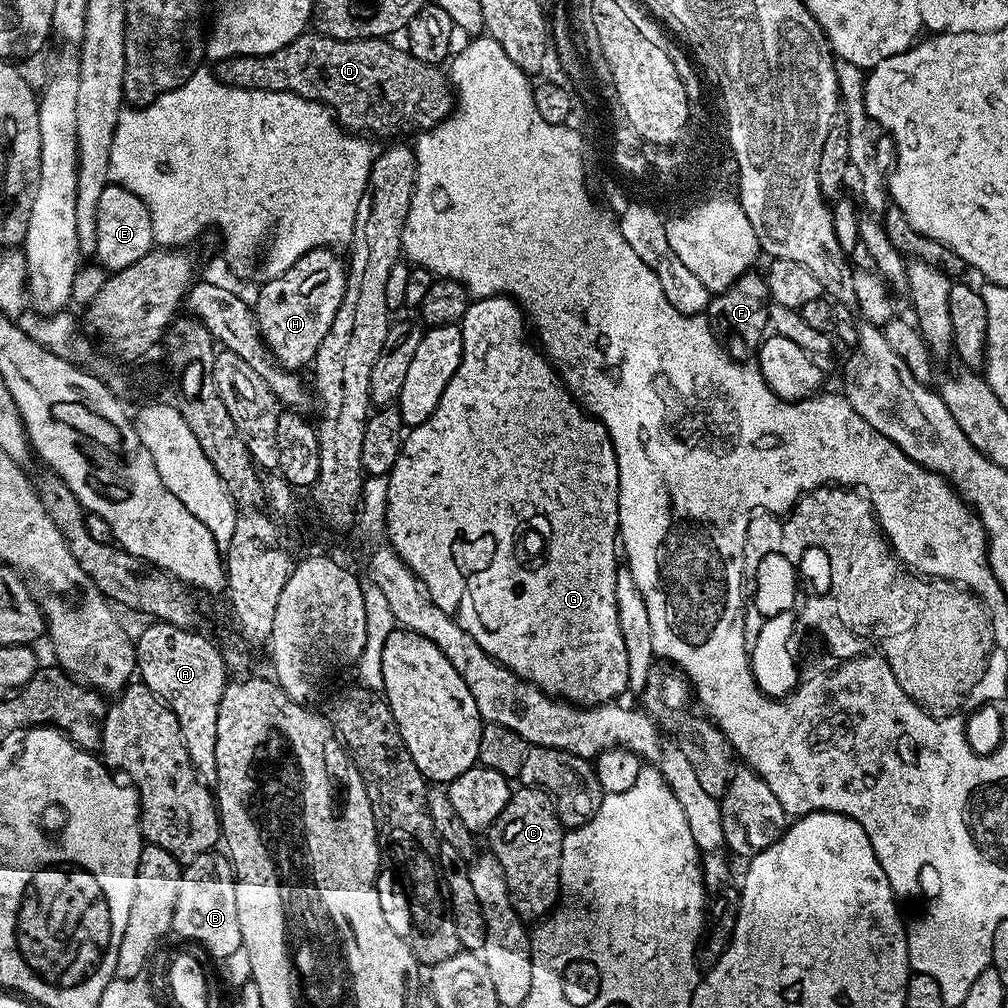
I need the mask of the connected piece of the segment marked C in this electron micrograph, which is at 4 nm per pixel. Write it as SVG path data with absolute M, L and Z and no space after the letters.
M520 786L513 791L502 814L487 829L490 854L500 863L506 886L510 890L510 902L525 922L540 922L557 907L560 898L560 867L562 866L562 842L565 827L561 824L552 797L543 788Z

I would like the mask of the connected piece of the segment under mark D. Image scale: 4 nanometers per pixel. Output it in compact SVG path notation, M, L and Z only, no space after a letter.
M305 30L278 50L261 56L225 56L214 64L214 75L231 88L261 88L264 92L294 92L307 100L318 100L332 109L345 129L356 134L384 132L392 116L409 120L416 130L424 130L433 122L444 120L454 107L454 89L443 67L414 58L403 47L395 48L388 38L379 40L335 40L315 30Z

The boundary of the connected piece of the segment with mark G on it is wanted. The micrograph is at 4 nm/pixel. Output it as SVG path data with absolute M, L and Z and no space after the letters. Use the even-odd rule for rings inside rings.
M486 296L473 299L469 303L466 314L459 324L437 324L425 331L422 342L418 342L418 351L415 352L414 358L410 362L410 367L402 386L402 394L398 401L398 407L405 425L420 425L413 432L411 429L405 435L402 450L394 462L392 471L387 475L388 522L386 525L386 540L390 547L402 558L402 562L406 562L406 566L410 566L410 570L414 570L414 574L427 586L433 602L442 610L446 610L446 614L450 614L452 619L458 622L458 626L462 626L462 630L466 630L466 634L470 634L470 638L474 638L474 642L478 642L478 646L482 646L482 650L486 650L486 654L493 656L500 664L506 665L520 679L529 680L532 684L536 684L543 692L548 693L553 698L563 698L569 704L579 704L581 706L607 704L629 691L627 684L626 645L622 640L622 631L618 622L618 606L615 605L615 576L618 567L616 556L618 560L618 533L620 530L620 519L618 518L618 458L614 454L612 439L604 423L597 420L596 417L588 415L581 408L580 403L573 398L572 393L564 385L559 372L552 367L552 361L544 355L543 351L533 341L533 345L528 341L527 331L529 332L529 329L526 327L526 317L520 305L511 296ZM460 364L464 368L472 368L476 364L476 372L461 372L459 369Z

